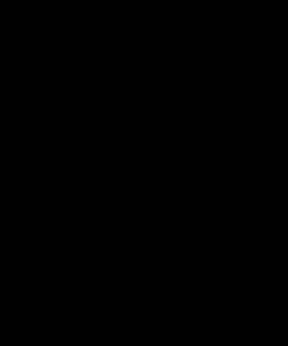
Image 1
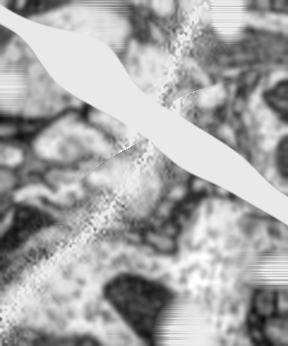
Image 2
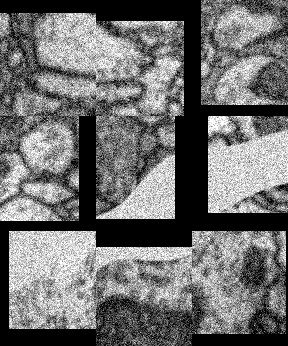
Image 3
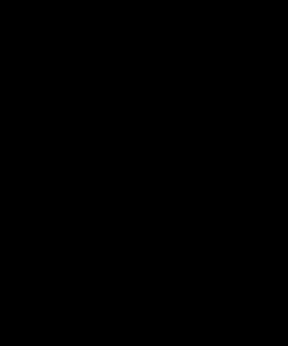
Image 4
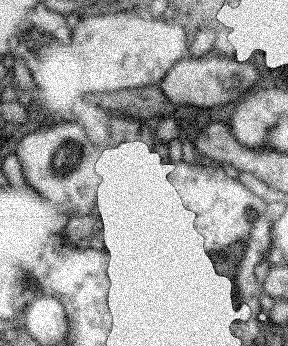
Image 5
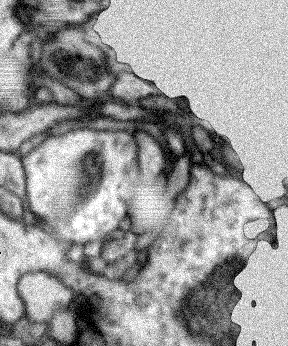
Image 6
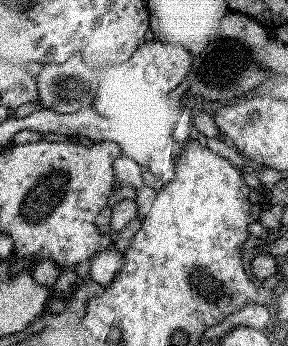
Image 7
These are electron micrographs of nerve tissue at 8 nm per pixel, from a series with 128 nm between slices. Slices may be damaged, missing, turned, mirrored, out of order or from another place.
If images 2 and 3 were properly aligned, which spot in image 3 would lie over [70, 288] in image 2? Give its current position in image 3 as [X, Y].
[73, 292]

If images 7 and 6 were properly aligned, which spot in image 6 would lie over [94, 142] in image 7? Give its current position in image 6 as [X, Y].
[125, 124]

